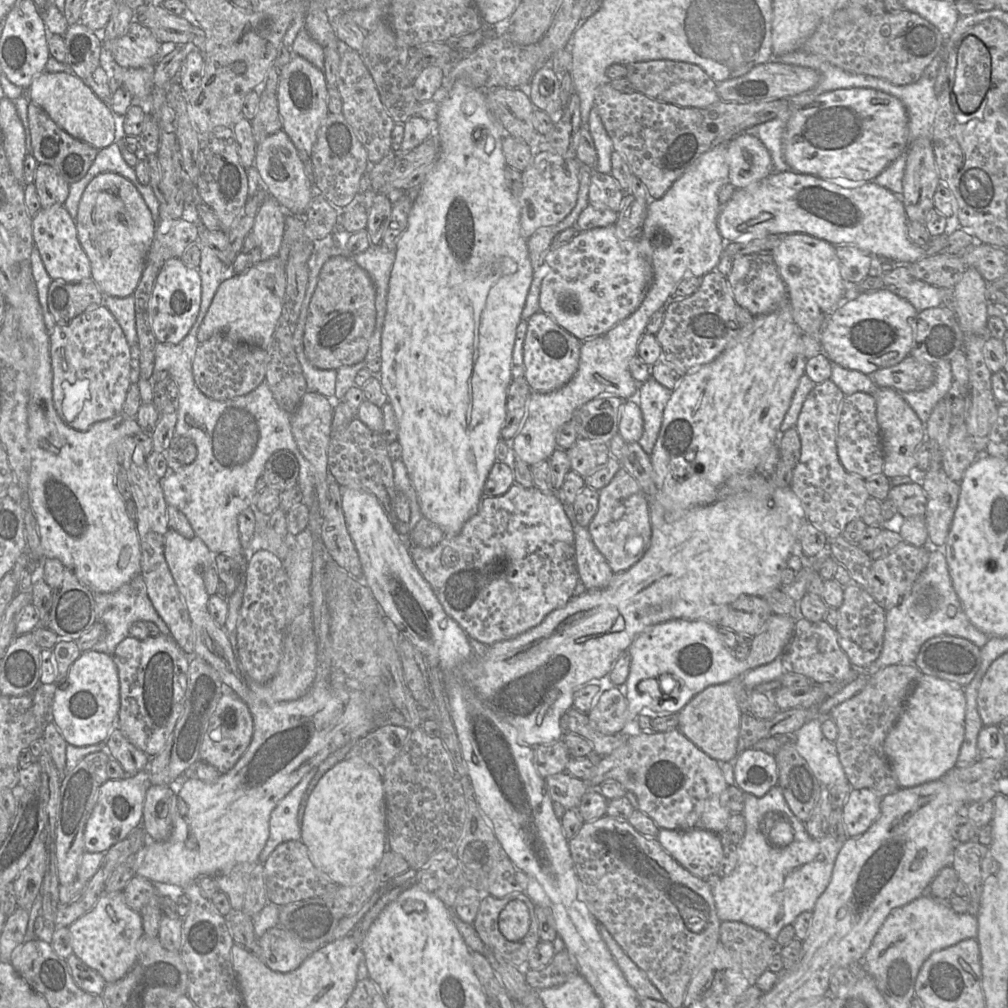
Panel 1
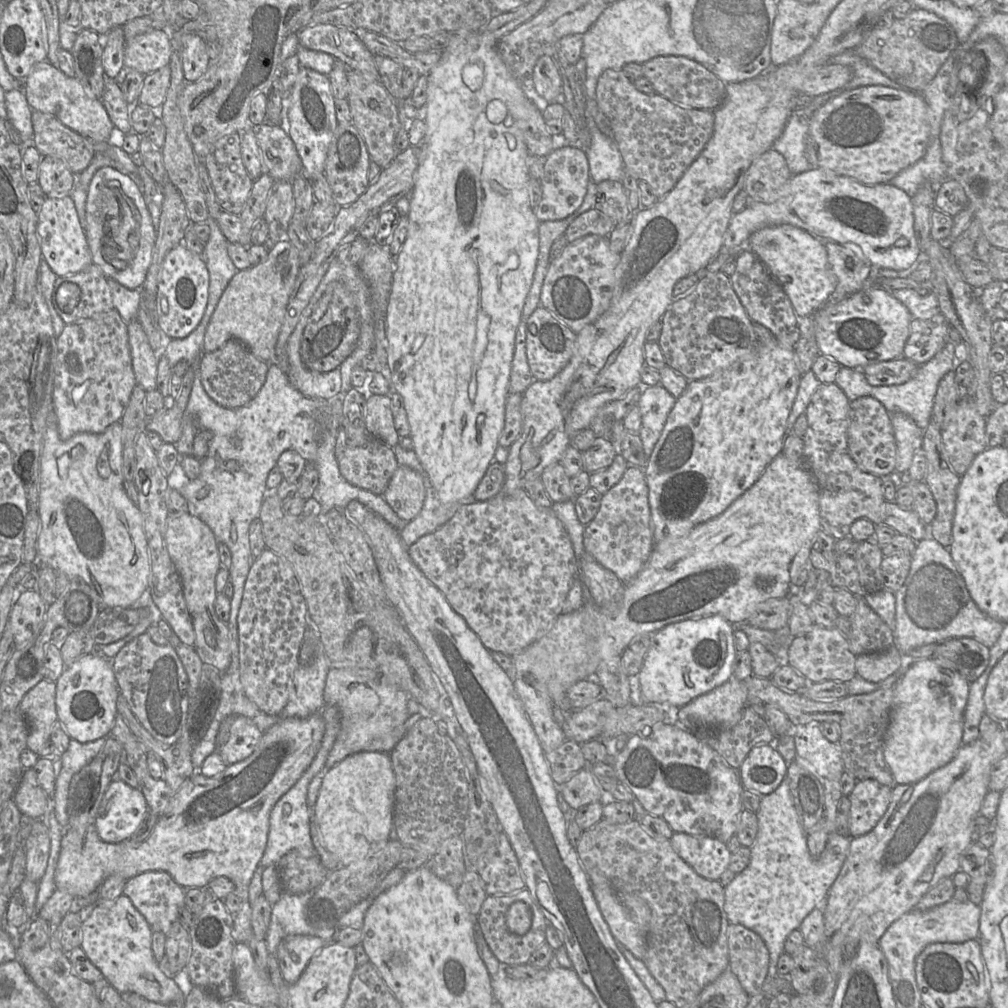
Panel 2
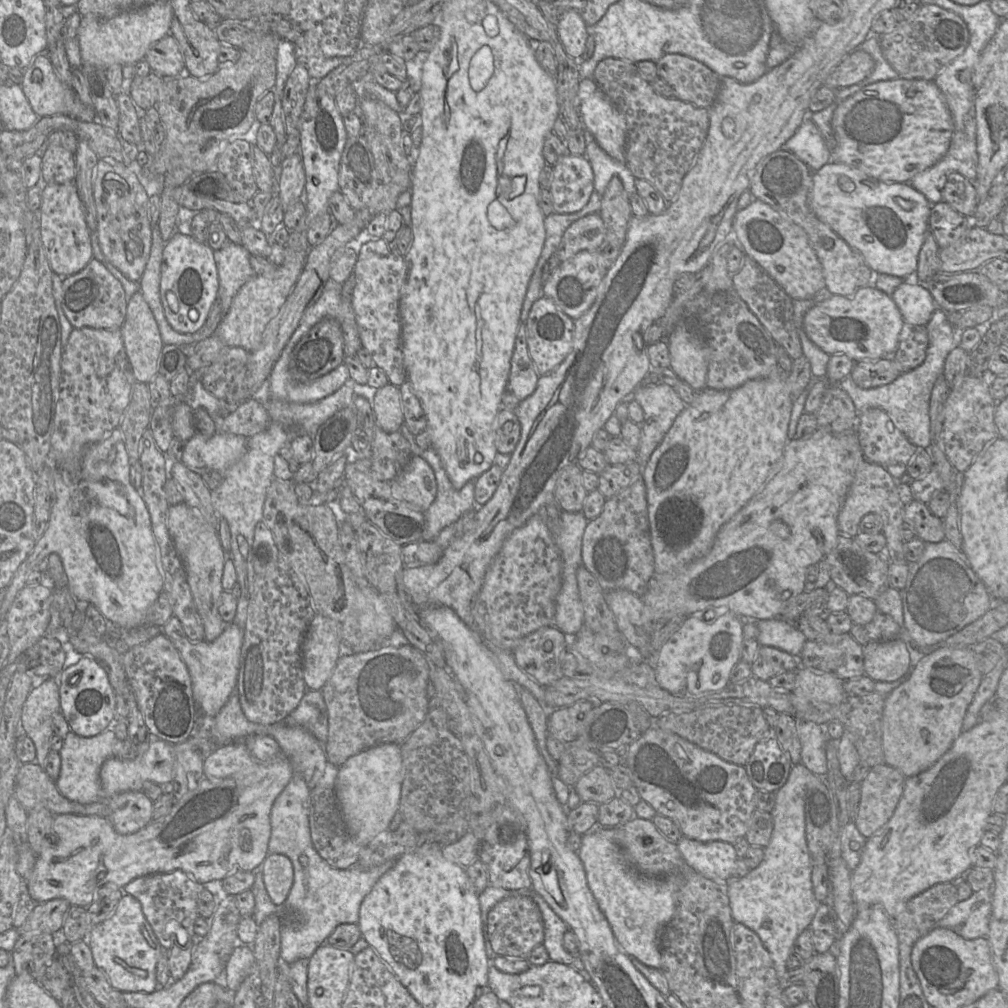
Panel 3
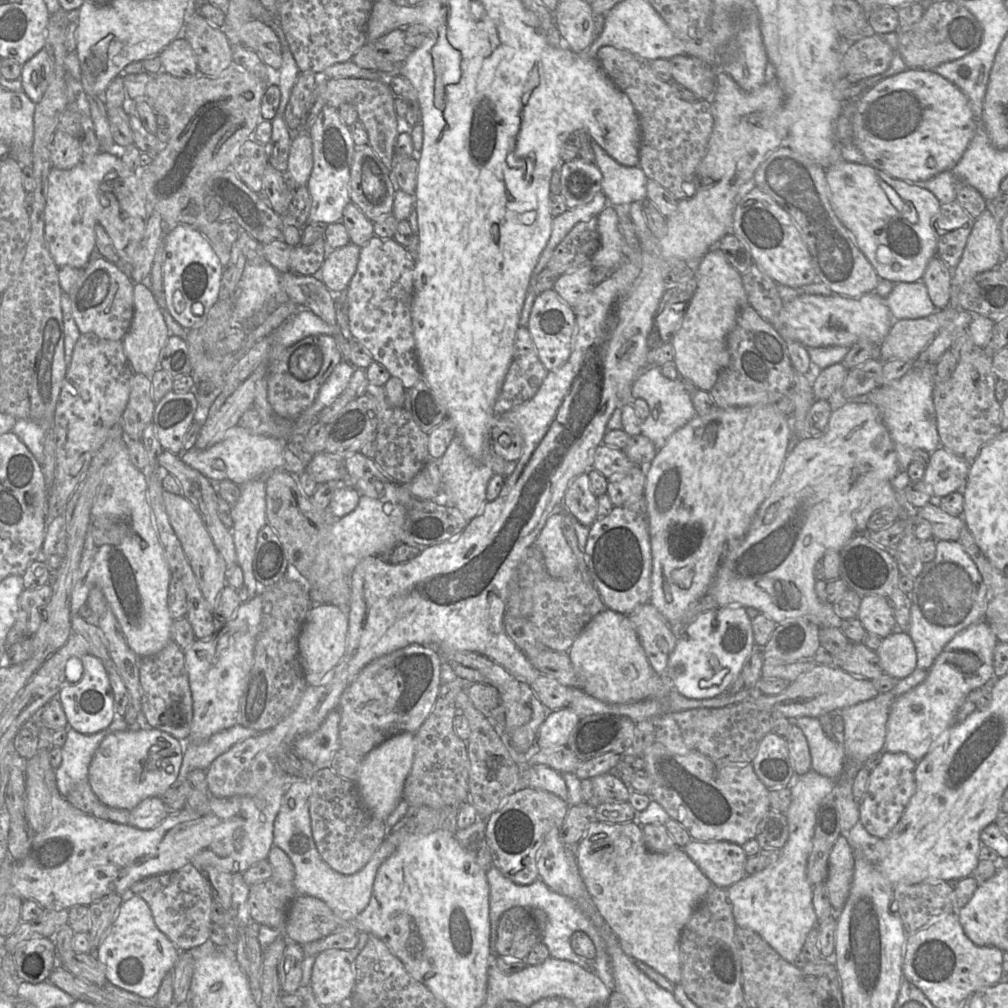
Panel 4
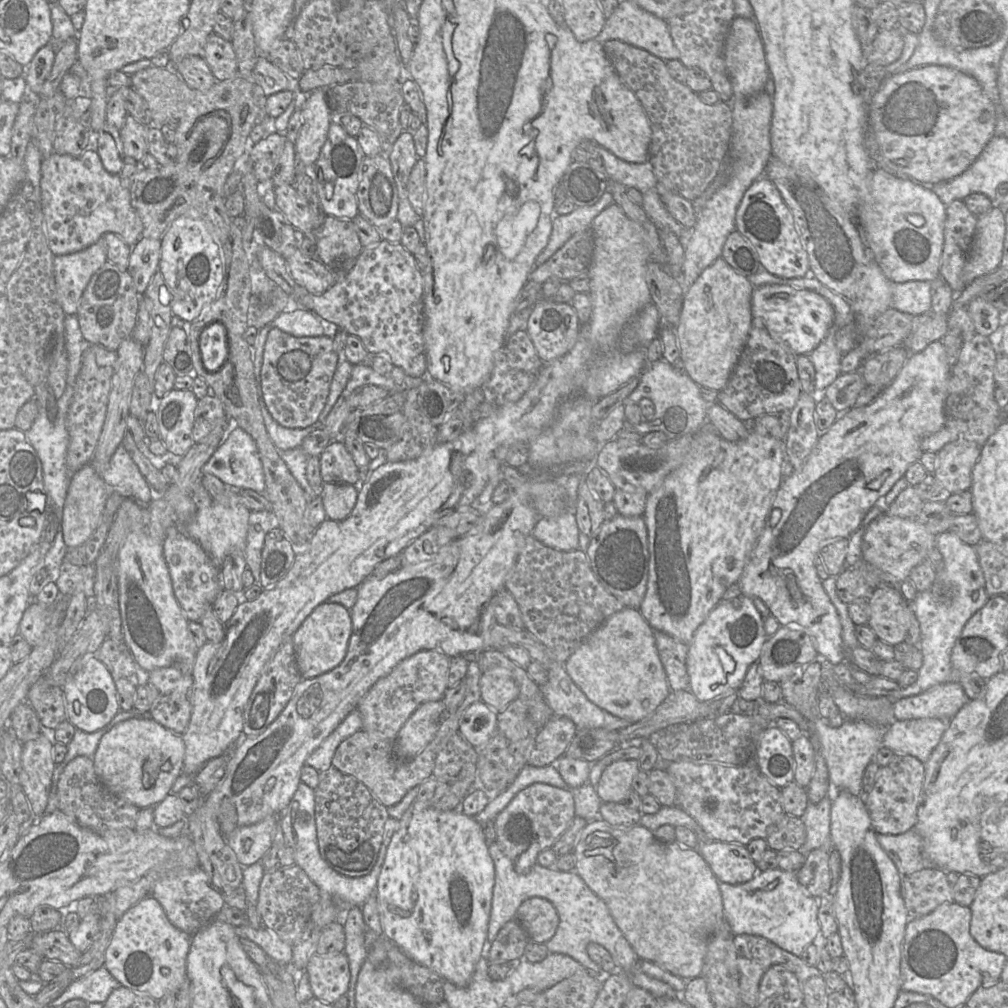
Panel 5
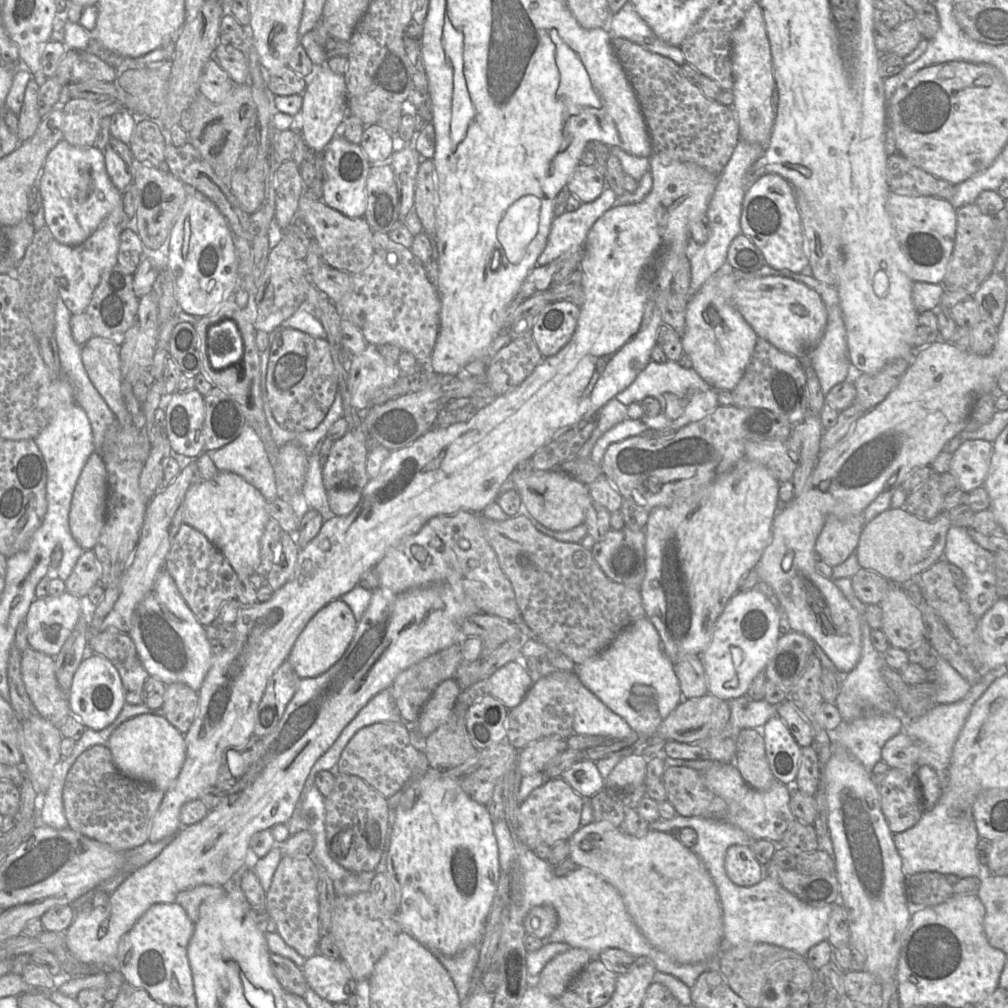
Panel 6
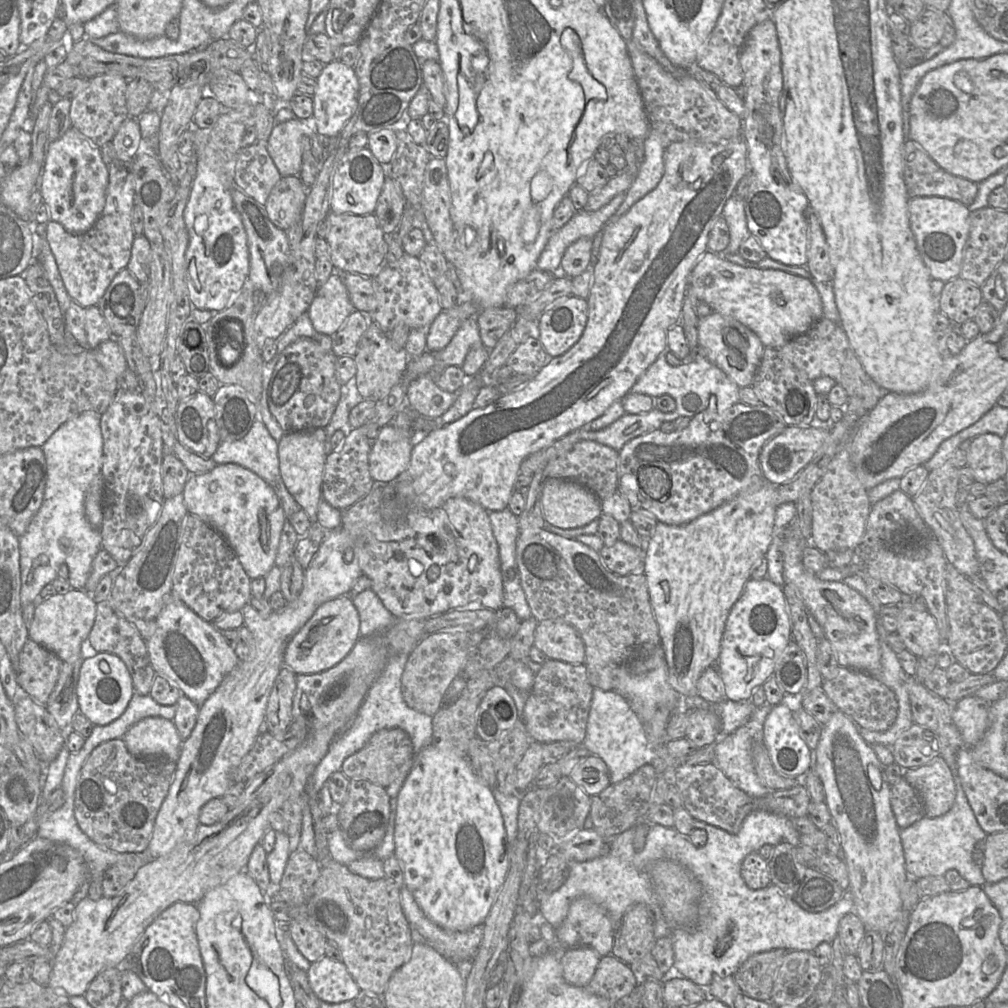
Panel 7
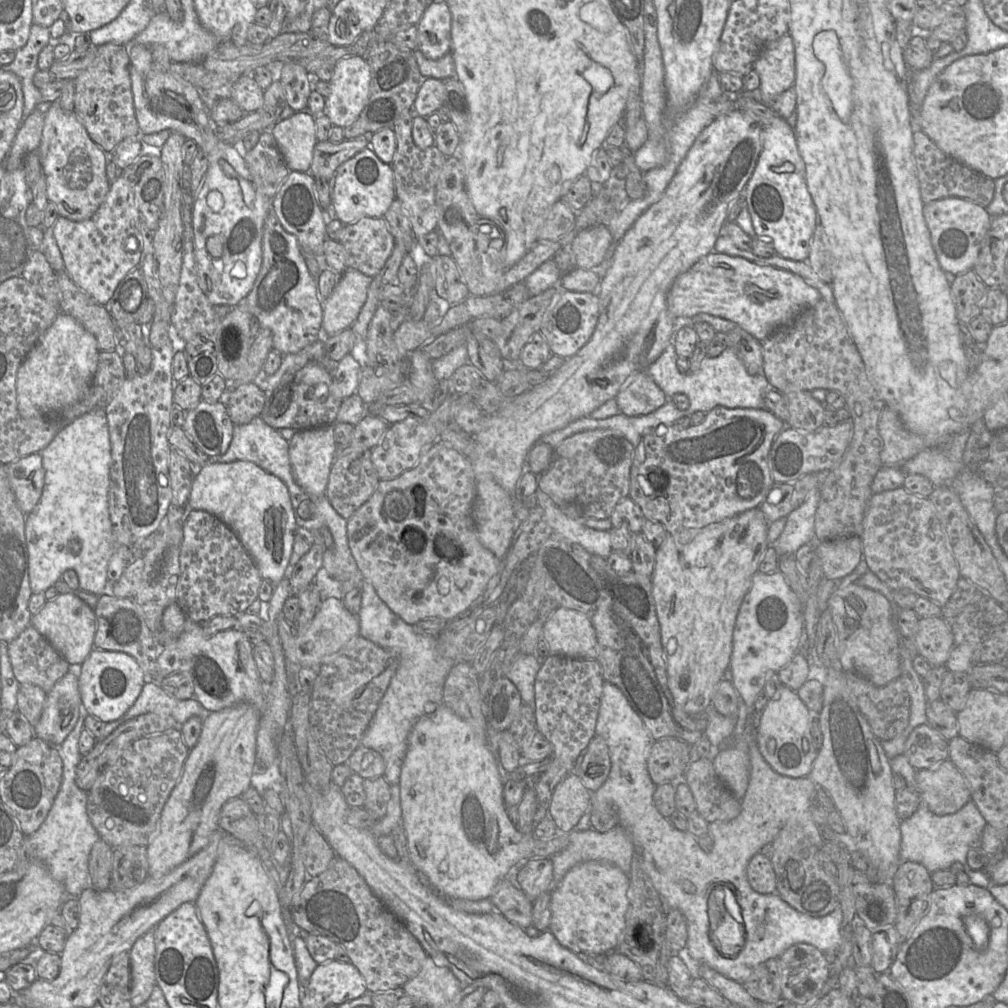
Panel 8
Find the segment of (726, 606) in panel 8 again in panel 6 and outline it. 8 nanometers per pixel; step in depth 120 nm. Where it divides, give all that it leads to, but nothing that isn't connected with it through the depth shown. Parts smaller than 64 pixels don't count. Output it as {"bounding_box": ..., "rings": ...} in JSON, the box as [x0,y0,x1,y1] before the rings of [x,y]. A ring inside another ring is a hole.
{"bounding_box":[640,458,779,665],"rings":[[[744,458],[691,500],[649,512],[645,526],[646,573],[640,593],[645,616],[659,633],[673,665],[685,655],[700,655],[708,647],[716,621],[738,591],[740,579],[754,568],[769,544],[778,510],[779,481],[762,464]]]}

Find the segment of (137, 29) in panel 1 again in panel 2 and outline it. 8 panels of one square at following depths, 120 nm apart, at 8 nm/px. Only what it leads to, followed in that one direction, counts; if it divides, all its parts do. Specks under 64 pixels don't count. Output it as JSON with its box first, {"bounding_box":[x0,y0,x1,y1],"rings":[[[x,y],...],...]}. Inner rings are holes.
{"bounding_box":[124,29,171,75],"rings":[[[150,29],[126,42],[124,66],[147,75],[169,65],[171,53],[169,33]]]}

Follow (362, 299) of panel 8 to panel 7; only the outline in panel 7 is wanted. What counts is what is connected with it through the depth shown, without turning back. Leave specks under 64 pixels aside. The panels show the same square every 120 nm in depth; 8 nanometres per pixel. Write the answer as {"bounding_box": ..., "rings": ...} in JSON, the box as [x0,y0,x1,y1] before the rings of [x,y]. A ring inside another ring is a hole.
{"bounding_box":[307,271,355,336],"rings":[[[334,271],[328,280],[318,287],[307,314],[316,331],[332,336],[354,310],[355,307],[349,298],[347,288],[341,278],[341,273]]]}

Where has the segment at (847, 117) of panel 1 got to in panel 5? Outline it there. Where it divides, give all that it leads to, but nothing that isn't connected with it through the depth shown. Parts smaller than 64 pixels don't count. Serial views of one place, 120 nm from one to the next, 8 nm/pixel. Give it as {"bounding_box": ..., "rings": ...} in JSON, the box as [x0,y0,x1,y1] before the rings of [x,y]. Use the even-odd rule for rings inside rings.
{"bounding_box":[868,65,996,186],"rings":[[[925,65],[904,73],[887,76],[881,87],[874,95],[868,111],[868,125],[871,127],[881,152],[881,161],[878,164],[882,169],[900,178],[909,178],[919,184],[932,186],[951,180],[966,171],[983,151],[994,134],[996,124],[996,106],[986,96],[979,82],[972,76],[954,68]]]}

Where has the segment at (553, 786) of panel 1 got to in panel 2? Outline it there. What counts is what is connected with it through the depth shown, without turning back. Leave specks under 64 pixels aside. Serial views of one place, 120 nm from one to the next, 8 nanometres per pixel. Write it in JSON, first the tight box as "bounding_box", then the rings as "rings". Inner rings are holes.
{"bounding_box":[558,766,607,810],"rings":[[[587,766],[565,783],[558,785],[566,802],[576,810],[594,802],[606,802],[607,794]]]}

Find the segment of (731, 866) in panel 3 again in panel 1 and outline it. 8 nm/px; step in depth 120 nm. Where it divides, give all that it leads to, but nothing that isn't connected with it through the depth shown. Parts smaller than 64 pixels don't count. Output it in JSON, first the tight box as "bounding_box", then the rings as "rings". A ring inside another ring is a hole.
{"bounding_box":[657,828,724,879],"rings":[[[661,828],[657,839],[679,864],[701,879],[715,874],[723,858],[724,847],[714,832]]]}

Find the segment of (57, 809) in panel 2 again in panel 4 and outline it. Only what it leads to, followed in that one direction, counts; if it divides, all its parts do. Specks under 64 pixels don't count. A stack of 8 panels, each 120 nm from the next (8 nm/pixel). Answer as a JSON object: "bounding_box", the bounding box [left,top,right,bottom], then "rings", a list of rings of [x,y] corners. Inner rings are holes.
{"bounding_box":[55,716,129,798],"rings":[[[115,716],[104,730],[94,734],[82,734],[73,728],[67,728],[67,739],[62,750],[62,761],[55,771],[56,785],[65,798],[73,785],[88,779],[89,765],[101,741],[110,733],[124,731],[129,726],[123,716]]]}

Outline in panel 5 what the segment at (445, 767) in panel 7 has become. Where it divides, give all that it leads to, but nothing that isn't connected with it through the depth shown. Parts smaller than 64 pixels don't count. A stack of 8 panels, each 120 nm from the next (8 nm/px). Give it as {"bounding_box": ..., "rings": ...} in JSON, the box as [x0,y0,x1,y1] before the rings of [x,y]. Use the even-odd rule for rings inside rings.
{"bounding_box":[375,806,495,987],"rings":[[[410,806],[392,836],[375,890],[384,935],[420,965],[456,986],[465,987],[478,960],[488,954],[487,931],[494,882],[495,868],[483,826],[460,810],[416,811]]]}

